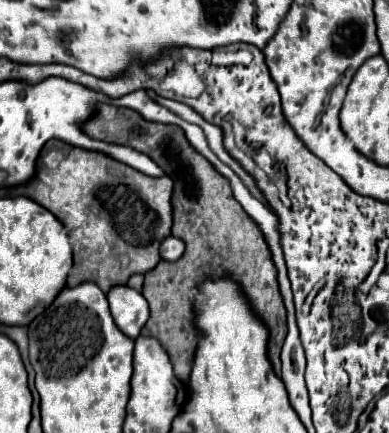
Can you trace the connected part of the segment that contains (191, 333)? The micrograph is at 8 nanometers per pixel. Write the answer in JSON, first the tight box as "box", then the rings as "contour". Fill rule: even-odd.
{"box":[82,103,286,383],"contour":[[[98,103],[94,115],[86,123],[82,123],[82,131],[86,135],[134,147],[150,155],[166,171],[166,175],[174,179],[172,235],[180,237],[186,243],[186,253],[182,255],[182,259],[156,265],[144,275],[142,295],[150,305],[150,319],[142,329],[142,335],[154,337],[162,343],[162,347],[170,355],[176,377],[186,383],[196,349],[194,343],[198,337],[192,325],[190,291],[196,289],[200,281],[228,271],[228,275],[232,275],[232,279],[242,285],[256,315],[270,329],[268,355],[276,373],[280,373],[280,349],[286,339],[286,307],[280,295],[278,271],[272,261],[270,247],[262,231],[258,231],[258,225],[232,197],[228,179],[222,177],[198,151],[194,151],[194,147],[188,143],[186,135],[178,127],[176,133],[166,133],[168,129],[168,125],[142,119],[138,111],[106,103]]]}

